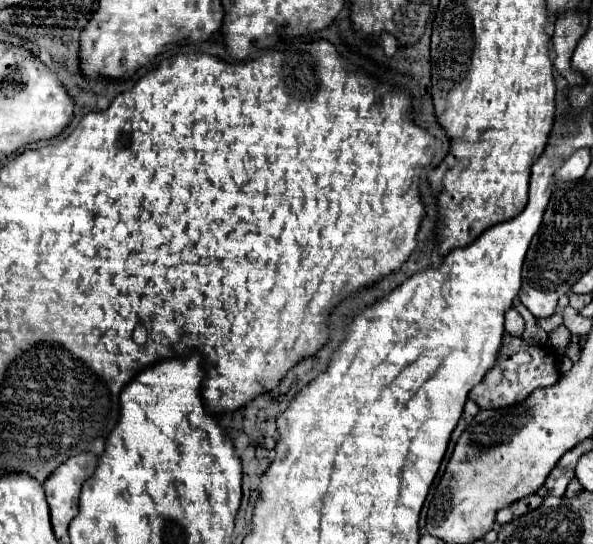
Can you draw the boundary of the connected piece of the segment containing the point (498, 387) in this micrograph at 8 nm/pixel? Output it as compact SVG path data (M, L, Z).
M509 333L503 335L503 345L499 351L499 359L495 367L483 377L479 385L469 391L469 399L473 399L481 409L501 409L527 399L539 387L551 387L561 377L559 371L559 355L551 351L551 347L535 347L529 345L521 337L513 337Z

